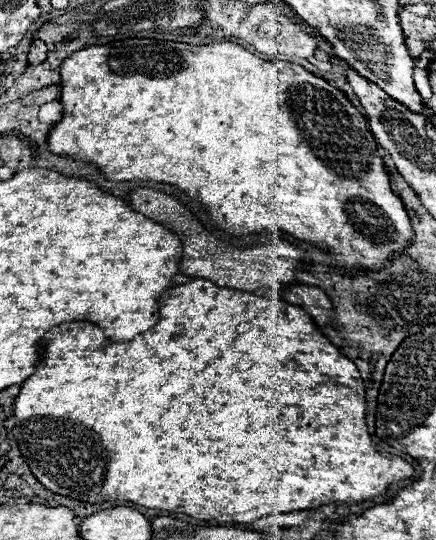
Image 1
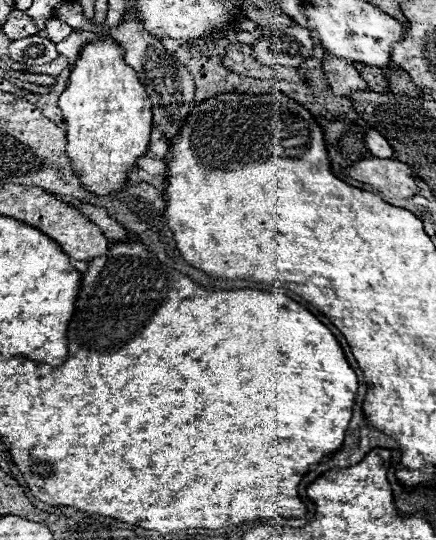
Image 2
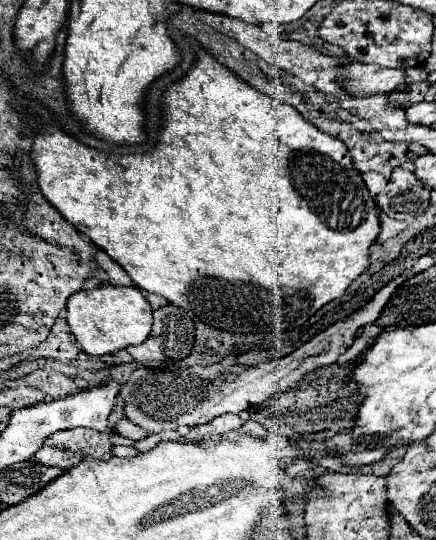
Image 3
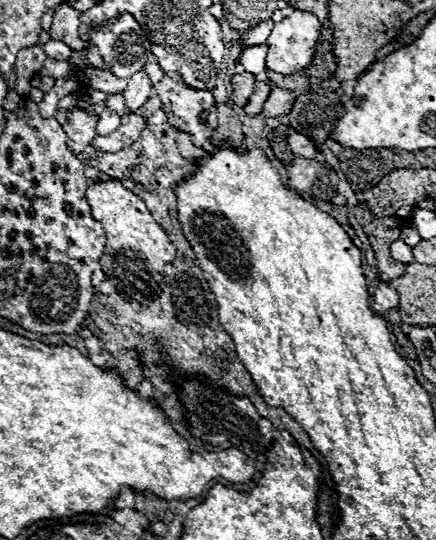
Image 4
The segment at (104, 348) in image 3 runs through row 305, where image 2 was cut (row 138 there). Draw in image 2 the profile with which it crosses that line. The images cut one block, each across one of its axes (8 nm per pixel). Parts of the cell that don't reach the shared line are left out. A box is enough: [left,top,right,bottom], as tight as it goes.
[58,36,152,194]

